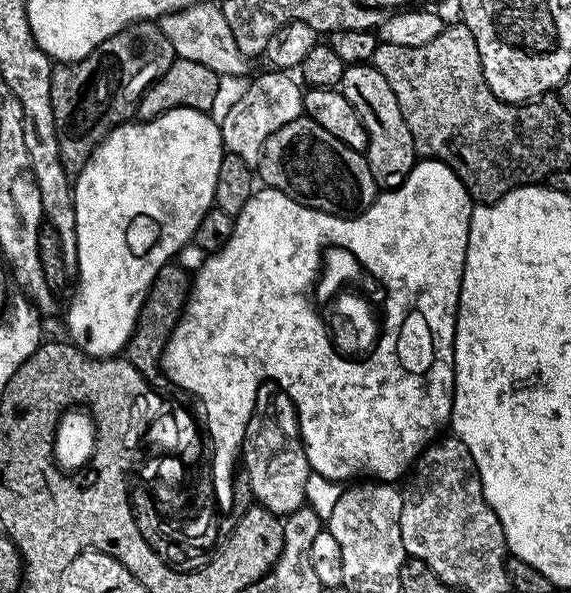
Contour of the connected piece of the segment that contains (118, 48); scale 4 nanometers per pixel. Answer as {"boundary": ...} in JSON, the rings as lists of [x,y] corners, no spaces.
{"boundary":[[[138,20],[135,24],[118,30],[106,42],[97,46],[86,58],[75,62],[60,62],[52,69],[50,102],[54,106],[54,126],[60,143],[62,166],[69,174],[80,172],[96,145],[116,127],[131,121],[136,114],[136,101],[158,77],[170,70],[172,61],[177,59],[174,46],[170,46],[166,34],[162,34],[159,23]]]}

